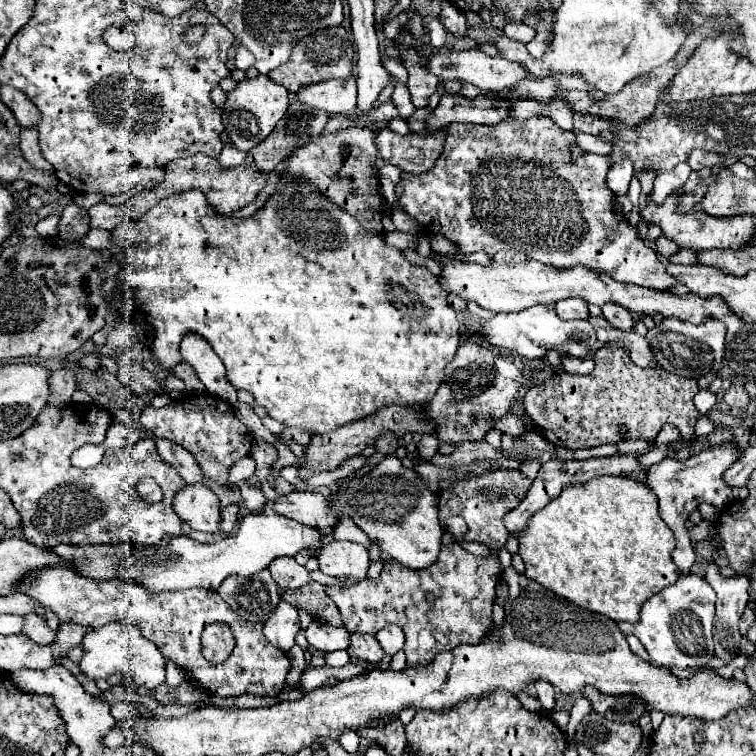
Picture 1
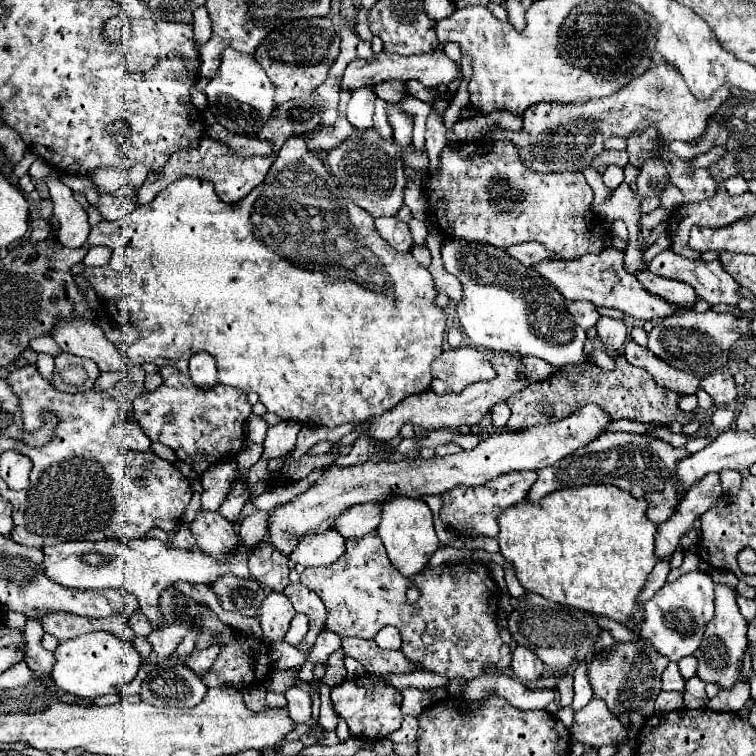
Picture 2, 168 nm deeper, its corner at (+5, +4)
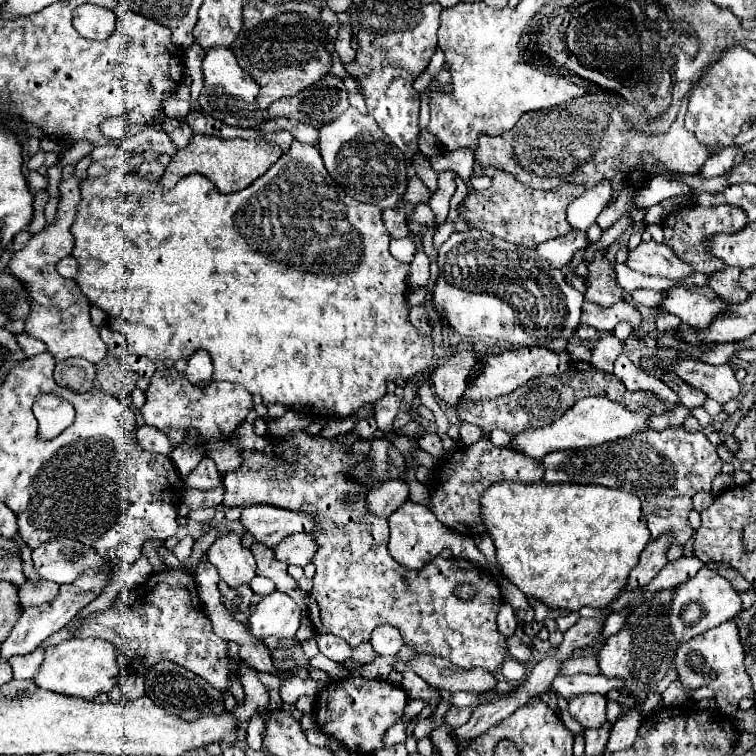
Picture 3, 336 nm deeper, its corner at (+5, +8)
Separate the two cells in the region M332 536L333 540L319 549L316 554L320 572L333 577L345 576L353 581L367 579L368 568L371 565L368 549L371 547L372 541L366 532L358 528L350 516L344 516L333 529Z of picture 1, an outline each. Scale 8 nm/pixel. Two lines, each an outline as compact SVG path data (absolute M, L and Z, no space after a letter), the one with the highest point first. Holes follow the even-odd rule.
M344 516L339 520L339 523L333 529L332 536L334 540L358 542L366 549L369 549L372 545L372 541L368 538L366 532L358 528L350 516Z
M332 540L316 554L319 570L328 576L345 576L353 581L367 579L371 558L358 542Z

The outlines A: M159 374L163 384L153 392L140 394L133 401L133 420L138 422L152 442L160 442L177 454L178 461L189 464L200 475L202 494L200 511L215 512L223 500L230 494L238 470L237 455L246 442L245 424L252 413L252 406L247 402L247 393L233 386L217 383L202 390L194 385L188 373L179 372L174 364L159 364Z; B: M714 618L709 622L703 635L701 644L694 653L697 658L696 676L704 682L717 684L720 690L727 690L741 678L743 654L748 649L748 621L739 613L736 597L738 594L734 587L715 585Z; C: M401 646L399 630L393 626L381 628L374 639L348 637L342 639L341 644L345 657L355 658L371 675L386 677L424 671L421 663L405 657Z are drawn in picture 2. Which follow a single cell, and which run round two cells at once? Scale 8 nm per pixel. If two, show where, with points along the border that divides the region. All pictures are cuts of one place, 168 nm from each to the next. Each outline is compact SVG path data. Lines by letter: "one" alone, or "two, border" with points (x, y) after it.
A: two, border (236, 458), (226, 457), (220, 459), (199, 474)
B: one
C: two, border (374, 639), (382, 648), (400, 649)

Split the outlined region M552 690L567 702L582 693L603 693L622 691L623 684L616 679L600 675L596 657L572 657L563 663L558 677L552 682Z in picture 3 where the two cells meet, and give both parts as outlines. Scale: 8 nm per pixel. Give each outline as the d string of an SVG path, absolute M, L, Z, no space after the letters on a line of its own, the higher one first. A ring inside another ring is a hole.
M582 655L579 658L572 657L564 662L558 671L558 675L565 676L572 676L577 673L600 674L596 657L584 658Z
M577 673L572 676L558 675L552 682L552 690L567 702L582 693L603 693L622 691L623 684L600 674Z

